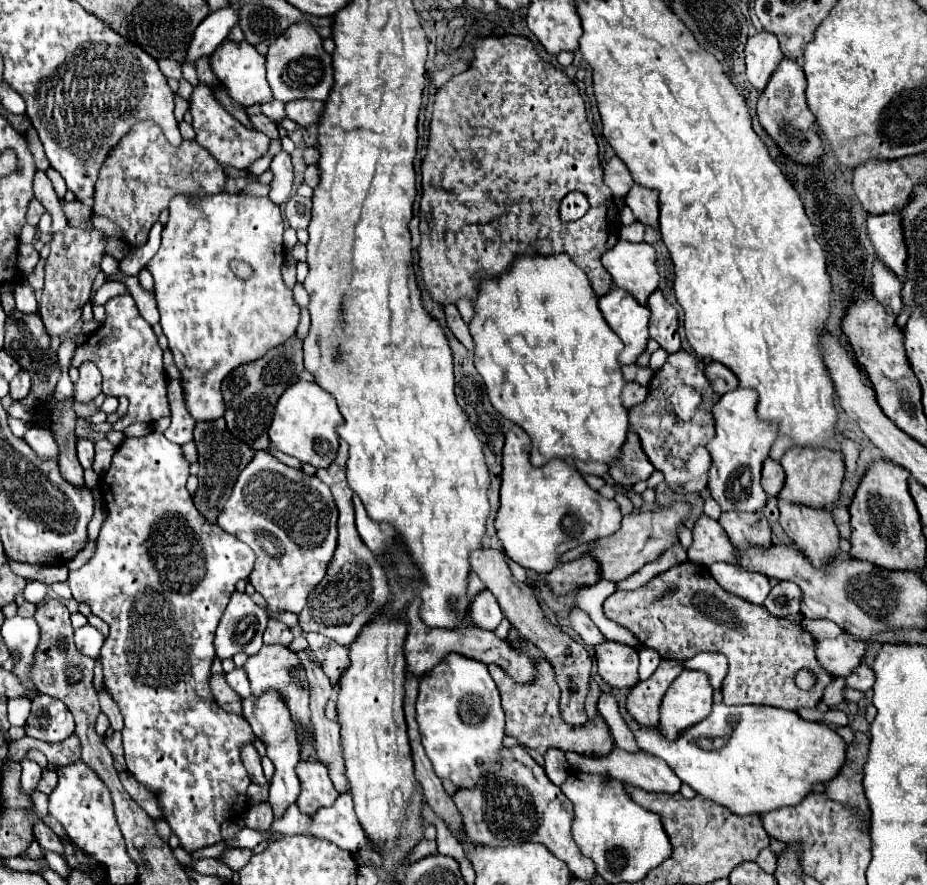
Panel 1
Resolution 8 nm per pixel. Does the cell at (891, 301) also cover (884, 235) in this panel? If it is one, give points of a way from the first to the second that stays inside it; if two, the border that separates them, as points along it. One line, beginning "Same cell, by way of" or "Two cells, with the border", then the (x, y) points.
Two cells, with the border (876, 257), (892, 273), (895, 273), (895, 276), (898, 276), (902, 280)

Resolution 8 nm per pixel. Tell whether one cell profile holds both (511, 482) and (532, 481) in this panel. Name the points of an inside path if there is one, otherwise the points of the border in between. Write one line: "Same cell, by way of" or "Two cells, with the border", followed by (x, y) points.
Same cell, by way of (522, 484)

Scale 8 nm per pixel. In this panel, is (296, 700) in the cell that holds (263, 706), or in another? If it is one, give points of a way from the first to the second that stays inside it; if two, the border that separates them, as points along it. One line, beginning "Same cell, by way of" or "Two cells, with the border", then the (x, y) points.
Two cells, with the border (251, 696), (258, 698), (267, 691), (278, 692), (279, 696), (283, 699), (283, 704), (287, 705), (292, 721), (297, 728)

